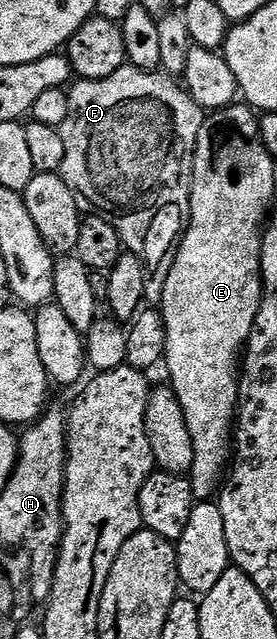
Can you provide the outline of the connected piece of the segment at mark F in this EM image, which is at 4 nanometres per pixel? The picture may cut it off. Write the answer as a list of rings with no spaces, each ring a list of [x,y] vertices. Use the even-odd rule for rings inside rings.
[[[132,65],[120,67],[111,73],[111,77],[74,82],[74,87],[67,91],[67,121],[59,129],[63,137],[63,165],[59,174],[77,193],[80,202],[113,225],[124,246],[144,260],[149,270],[145,290],[153,297],[163,293],[167,270],[162,268],[172,260],[174,248],[185,234],[197,138],[207,118],[206,112],[189,96],[184,86],[177,84],[176,87],[173,83],[176,82],[164,74],[140,71]]]

